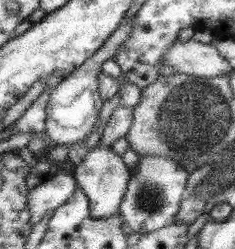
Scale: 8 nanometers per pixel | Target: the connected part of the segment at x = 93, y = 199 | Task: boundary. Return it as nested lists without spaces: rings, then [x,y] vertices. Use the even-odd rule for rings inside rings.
[[[100,143],[85,156],[85,159],[77,167],[73,168],[71,172],[74,178],[89,196],[91,215],[95,220],[105,219],[120,212],[121,204],[126,197],[133,176],[132,170],[125,165],[123,157],[117,155],[111,147]]]

